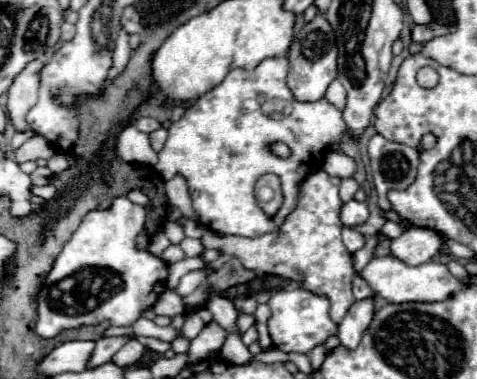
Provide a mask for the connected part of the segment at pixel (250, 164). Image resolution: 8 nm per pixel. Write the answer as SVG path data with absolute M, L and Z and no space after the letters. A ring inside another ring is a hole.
M268 58L254 70L232 70L224 82L220 82L216 88L200 96L196 102L192 102L186 110L186 114L174 122L168 128L168 140L164 148L158 152L158 164L156 172L168 180L176 174L182 174L188 182L188 190L192 196L192 208L200 218L200 224L204 224L208 230L214 230L218 234L234 234L244 238L256 238L268 232L274 232L280 226L280 220L292 212L296 206L296 192L300 186L300 180L308 176L308 172L314 172L322 164L322 150L328 148L328 144L338 142L342 134L346 132L342 112L334 108L328 100L318 100L312 104L300 104L290 88L286 86L286 74L288 74L288 58ZM274 142L284 142L290 148L288 158L276 156L270 146ZM264 174L276 174L282 182L284 192L284 206L274 218L268 218L260 206L254 202L254 184Z

